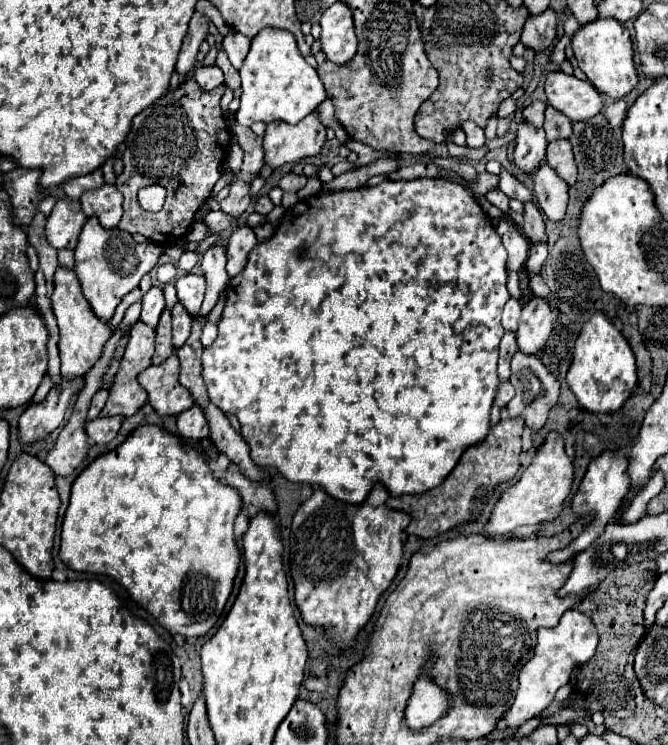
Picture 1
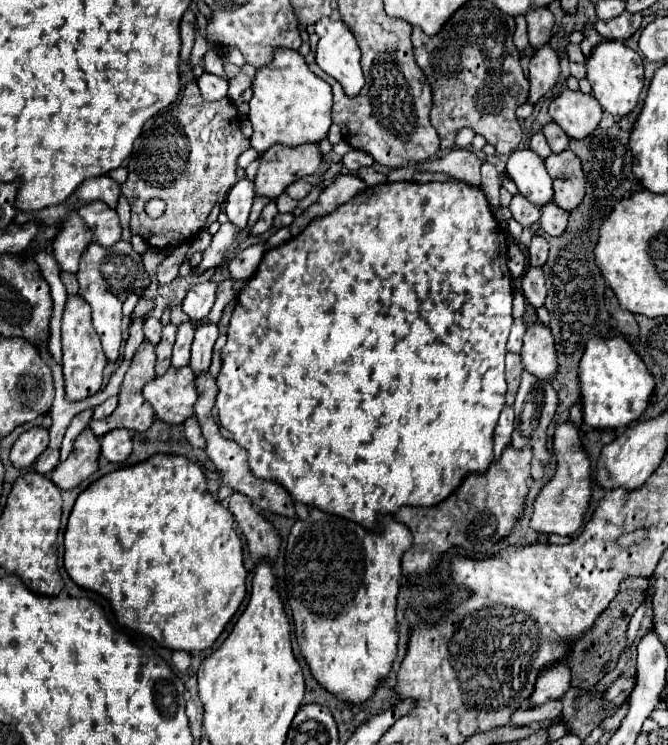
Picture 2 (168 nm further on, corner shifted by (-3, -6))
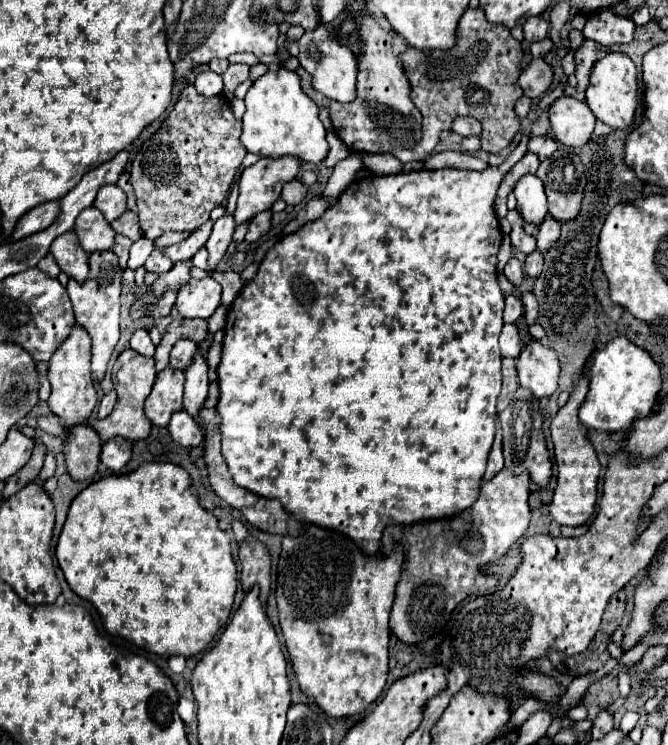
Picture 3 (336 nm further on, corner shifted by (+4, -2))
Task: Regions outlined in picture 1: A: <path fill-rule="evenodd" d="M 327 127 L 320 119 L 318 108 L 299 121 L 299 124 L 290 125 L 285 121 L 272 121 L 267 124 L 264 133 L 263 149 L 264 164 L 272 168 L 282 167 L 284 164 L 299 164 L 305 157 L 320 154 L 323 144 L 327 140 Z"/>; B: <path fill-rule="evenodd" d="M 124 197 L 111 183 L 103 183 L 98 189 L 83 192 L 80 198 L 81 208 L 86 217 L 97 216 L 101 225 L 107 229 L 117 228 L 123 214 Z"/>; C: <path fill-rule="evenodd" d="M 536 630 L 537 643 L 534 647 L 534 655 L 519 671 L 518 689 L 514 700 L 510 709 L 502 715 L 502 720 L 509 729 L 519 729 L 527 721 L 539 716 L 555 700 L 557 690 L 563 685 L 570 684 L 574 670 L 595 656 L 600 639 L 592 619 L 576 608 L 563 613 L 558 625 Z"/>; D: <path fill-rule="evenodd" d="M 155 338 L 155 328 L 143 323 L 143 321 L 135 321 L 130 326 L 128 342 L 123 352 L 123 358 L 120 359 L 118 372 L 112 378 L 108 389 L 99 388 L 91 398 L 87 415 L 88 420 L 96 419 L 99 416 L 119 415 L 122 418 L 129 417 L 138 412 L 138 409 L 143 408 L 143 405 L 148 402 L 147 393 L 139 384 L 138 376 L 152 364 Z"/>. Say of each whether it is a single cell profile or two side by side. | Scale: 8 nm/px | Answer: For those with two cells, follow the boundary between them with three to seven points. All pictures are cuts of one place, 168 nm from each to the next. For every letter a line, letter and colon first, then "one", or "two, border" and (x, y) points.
A: one
B: one
C: one
D: two, border (108, 389), (107, 398), (100, 410), (100, 415)

